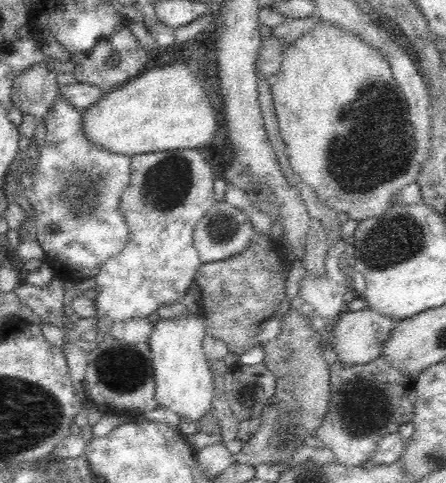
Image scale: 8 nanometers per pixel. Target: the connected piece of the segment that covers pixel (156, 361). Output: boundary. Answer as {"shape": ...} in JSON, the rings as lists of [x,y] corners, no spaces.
{"shape":[[[184,314],[180,318],[158,321],[149,339],[152,356],[155,397],[160,408],[172,410],[182,420],[198,422],[211,410],[215,377],[203,351],[206,330],[201,316]]]}

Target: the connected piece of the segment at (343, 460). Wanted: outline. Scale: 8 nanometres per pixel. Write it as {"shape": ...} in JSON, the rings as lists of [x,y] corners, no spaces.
{"shape":[[[382,355],[368,365],[345,366],[336,361],[329,370],[328,410],[314,434],[322,441],[322,448],[334,453],[335,461],[346,467],[361,466],[372,459],[384,436],[398,432],[402,424],[412,422],[417,397],[413,389],[416,379],[391,366]]]}

